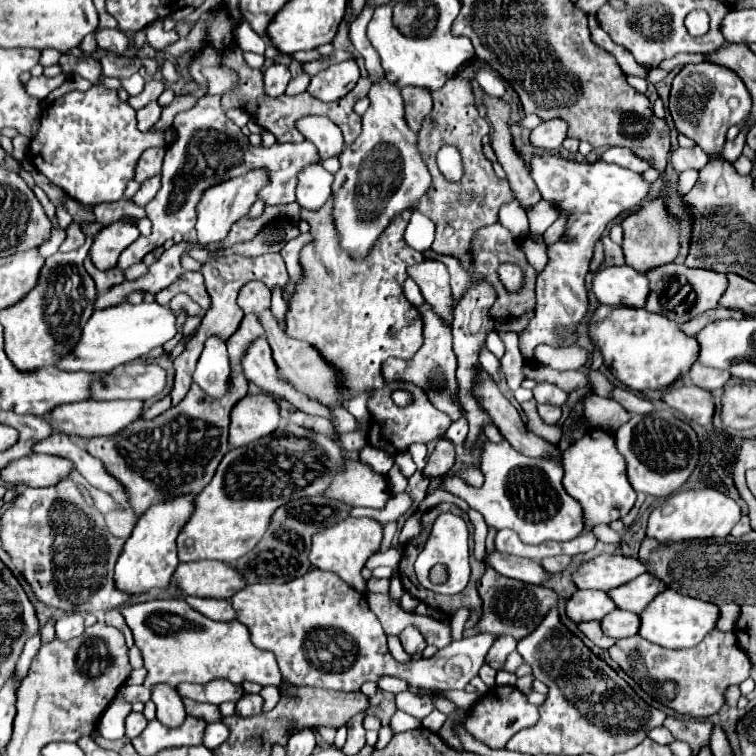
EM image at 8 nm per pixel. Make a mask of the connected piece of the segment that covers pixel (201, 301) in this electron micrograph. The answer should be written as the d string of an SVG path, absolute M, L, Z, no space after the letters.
M183 272L181 278L177 282L173 282L167 290L161 290L155 300L159 304L169 304L169 300L179 294L179 292L185 292L191 296L193 302L197 302L203 310L209 308L209 294L205 290L205 284L203 284L203 274L201 272Z

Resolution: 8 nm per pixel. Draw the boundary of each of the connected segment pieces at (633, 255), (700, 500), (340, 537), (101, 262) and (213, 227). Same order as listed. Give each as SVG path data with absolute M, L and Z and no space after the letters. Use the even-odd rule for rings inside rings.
M657 196L651 202L645 202L639 206L639 210L627 214L623 218L623 256L627 266L633 266L635 270L651 270L655 266L663 266L667 262L673 262L679 254L679 236L681 236L681 222L667 210L667 198Z
M713 488L698 490L681 490L663 500L649 516L647 538L655 538L657 542L683 542L695 538L725 538L731 528L739 522L741 508L723 492Z
M345 518L343 522L335 524L335 526L329 526L329 528L315 534L309 560L315 568L335 572L349 586L353 586L355 590L367 594L366 580L371 578L371 570L363 568L363 566L365 566L367 558L373 552L377 552L379 544L381 544L381 536L383 536L383 526L377 520L371 520L371 518ZM361 568L363 568L363 576L361 576Z
M115 222L111 226L105 226L93 240L93 246L89 250L89 258L93 260L95 268L109 270L117 266L117 260L121 252L139 238L139 230L133 224L127 222Z
M251 170L239 178L231 178L227 182L221 182L213 188L209 188L199 206L197 206L197 224L195 224L195 230L197 230L197 236L199 236L199 244L215 244L215 242L221 242L227 234L229 234L229 228L235 220L243 218L247 214L247 210L251 208L251 204L257 200L257 190L261 186L267 184L267 174L265 170Z

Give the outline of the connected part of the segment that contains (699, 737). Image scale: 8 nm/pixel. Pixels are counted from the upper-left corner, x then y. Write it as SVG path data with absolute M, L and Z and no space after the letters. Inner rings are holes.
M667 716L663 726L667 730L671 730L675 740L687 742L695 754L703 746L709 746L711 730L713 730L713 724L709 720L695 720L695 718L683 718L683 720L679 720L679 718Z

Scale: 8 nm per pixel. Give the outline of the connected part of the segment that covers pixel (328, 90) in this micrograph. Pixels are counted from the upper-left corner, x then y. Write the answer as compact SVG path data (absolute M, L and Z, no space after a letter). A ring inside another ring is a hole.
M345 60L339 64L329 66L327 70L321 70L311 78L309 94L323 102L333 102L343 98L347 92L353 90L353 86L359 80L359 68L357 62Z

